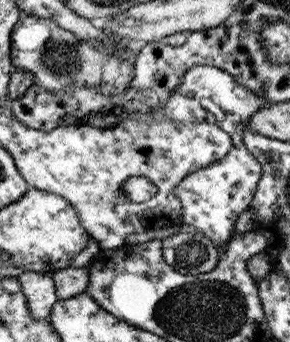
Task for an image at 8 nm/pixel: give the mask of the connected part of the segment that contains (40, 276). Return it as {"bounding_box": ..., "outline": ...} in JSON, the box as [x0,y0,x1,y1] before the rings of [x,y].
{"bounding_box":[18,269,58,319],"outline":[[[55,269],[27,271],[18,276],[23,295],[27,297],[29,313],[35,319],[48,319],[52,306],[58,301],[53,274]]]}

